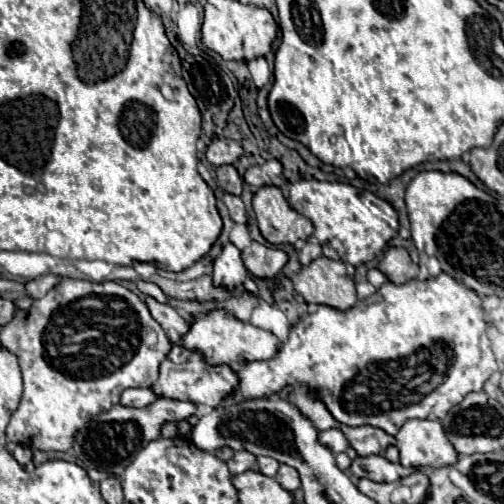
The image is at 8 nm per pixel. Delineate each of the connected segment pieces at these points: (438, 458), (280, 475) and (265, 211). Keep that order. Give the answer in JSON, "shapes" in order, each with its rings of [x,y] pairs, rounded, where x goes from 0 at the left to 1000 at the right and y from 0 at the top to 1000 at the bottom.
{"shapes":[[[[812,831],[800,839],[784,871],[800,927],[871,931],[899,923],[911,911],[911,899],[887,871],[871,835]]],[[[558,923],[546,950],[558,958],[562,970],[569,970],[569,974],[577,974],[577,978],[581,978],[585,970],[593,970],[593,962],[597,962],[593,938],[589,938],[581,927],[573,927],[573,923]]],[[[518,371],[506,387],[502,387],[502,419],[510,431],[510,446],[518,466],[542,482],[542,486],[558,486],[558,482],[585,482],[593,474],[613,474],[621,462],[621,442],[613,435],[605,435],[601,427],[593,427],[585,415],[577,415],[577,407],[569,403],[569,395],[562,391],[554,371]]]]}

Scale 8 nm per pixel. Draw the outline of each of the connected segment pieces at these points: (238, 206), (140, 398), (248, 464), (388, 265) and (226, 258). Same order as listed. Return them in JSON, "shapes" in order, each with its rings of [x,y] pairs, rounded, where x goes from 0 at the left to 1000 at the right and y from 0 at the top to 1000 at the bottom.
{"shapes":[[[[446,383],[446,387],[442,387],[442,403],[450,407],[458,435],[462,435],[466,442],[482,442],[482,446],[486,446],[486,438],[490,438],[490,423],[486,423],[486,407],[482,407],[482,399],[478,399],[474,391],[466,391],[466,387]]],[[[248,772],[240,784],[240,804],[252,808],[292,808],[312,792],[304,772]]],[[[470,895],[462,903],[462,911],[450,915],[450,927],[458,935],[458,942],[474,942],[482,935],[494,935],[494,931],[510,931],[510,907],[494,895]]],[[[800,490],[768,494],[760,514],[752,518],[748,534],[760,538],[768,546],[768,554],[788,565],[800,565],[800,562],[823,554],[831,542],[831,530],[815,518],[808,494],[800,494]]],[[[450,482],[442,490],[442,502],[427,514],[419,550],[427,569],[446,569],[454,577],[490,554],[486,526],[478,522],[478,502],[462,482]]]]}

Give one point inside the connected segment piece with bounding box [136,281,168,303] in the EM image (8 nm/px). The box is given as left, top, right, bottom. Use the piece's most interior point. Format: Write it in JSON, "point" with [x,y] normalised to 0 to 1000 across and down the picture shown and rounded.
{"point":[292,571]}

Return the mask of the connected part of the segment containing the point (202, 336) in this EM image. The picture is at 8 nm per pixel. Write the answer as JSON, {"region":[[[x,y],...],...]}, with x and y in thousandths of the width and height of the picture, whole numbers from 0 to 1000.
{"region":[[[419,617],[407,629],[387,629],[359,685],[379,696],[391,696],[415,724],[454,724],[462,732],[478,728],[482,720],[538,712],[558,692],[558,677],[542,661],[522,657],[498,641],[482,641],[450,625],[446,617]]]}

